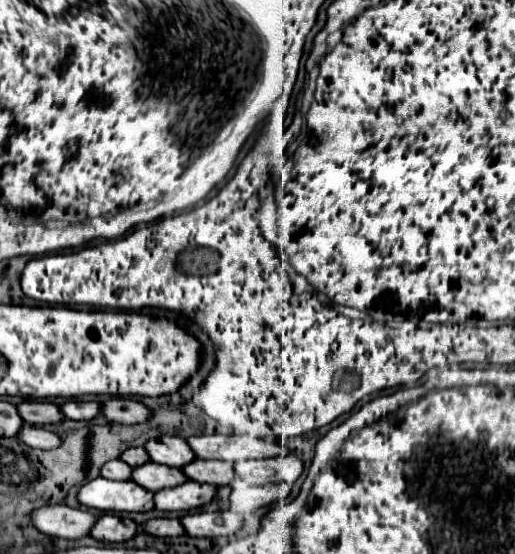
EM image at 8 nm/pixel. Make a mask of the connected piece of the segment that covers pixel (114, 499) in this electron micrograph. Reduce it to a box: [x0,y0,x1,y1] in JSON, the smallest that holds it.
[76,477,152,511]

